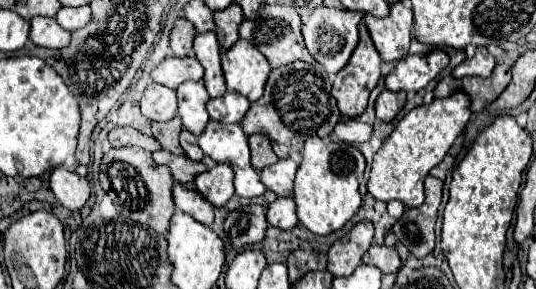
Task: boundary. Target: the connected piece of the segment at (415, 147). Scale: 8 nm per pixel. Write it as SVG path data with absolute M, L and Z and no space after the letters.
M455 92L447 98L435 98L431 104L413 108L405 118L399 120L397 128L377 150L367 182L367 190L373 198L381 202L399 200L405 208L417 208L425 200L423 182L433 166L437 166L443 156L453 146L455 138L463 132L471 116L469 98L463 92Z

